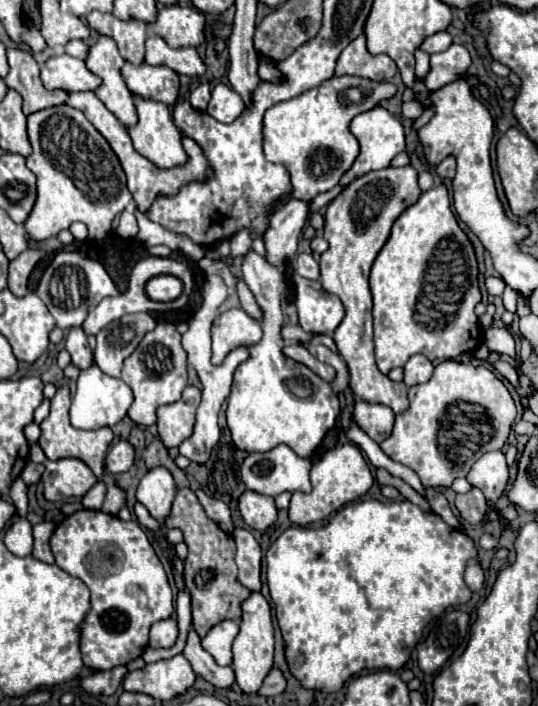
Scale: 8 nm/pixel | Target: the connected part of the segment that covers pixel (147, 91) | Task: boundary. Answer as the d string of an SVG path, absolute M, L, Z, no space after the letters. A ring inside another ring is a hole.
M126 62L122 66L122 78L126 86L142 98L158 100L168 106L172 106L178 98L178 74L168 66L150 66L146 62L134 66Z

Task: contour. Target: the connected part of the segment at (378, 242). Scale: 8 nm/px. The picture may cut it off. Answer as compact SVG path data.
M390 166L358 178L338 198L334 198L326 210L324 240L330 246L320 256L320 282L324 290L336 294L346 308L346 316L332 338L350 368L350 388L358 398L386 404L396 414L408 408L408 388L404 382L392 382L388 376L384 376L374 362L372 294L368 286L368 274L374 258L390 236L392 224L420 198L420 194L422 190L418 188L418 172L412 166Z

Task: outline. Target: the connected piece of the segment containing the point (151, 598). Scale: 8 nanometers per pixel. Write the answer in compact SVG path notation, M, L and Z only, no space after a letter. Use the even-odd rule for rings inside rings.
M78 510L66 516L54 530L50 540L56 564L70 576L80 578L90 588L92 610L82 622L82 658L90 670L112 670L142 656L148 646L148 630L154 622L170 618L174 612L174 594L166 570L148 538L148 532L134 520L120 520L118 516L100 510ZM110 542L124 552L122 572L106 578L94 578L84 568L84 556L92 544Z

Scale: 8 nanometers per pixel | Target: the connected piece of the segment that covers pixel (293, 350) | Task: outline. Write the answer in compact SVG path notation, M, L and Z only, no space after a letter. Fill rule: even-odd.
M290 344L290 346L284 346L284 354L290 356L292 360L296 360L296 362L308 366L312 372L318 372L318 364L320 364L320 362L318 362L318 360L316 360L302 344Z

